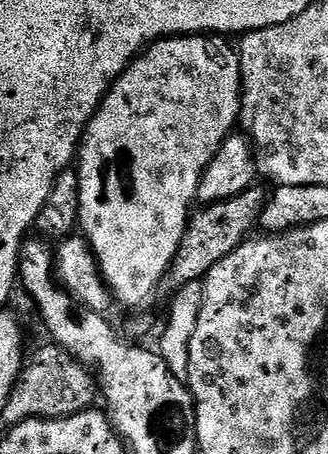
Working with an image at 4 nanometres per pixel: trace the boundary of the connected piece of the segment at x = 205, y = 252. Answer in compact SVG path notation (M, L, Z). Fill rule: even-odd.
M253 184L249 190L243 190L230 200L222 200L221 202L209 202L201 205L189 217L188 227L180 241L178 252L174 256L170 265L168 265L167 272L164 273L164 280L162 283L163 289L168 289L168 292L175 292L181 290L186 284L203 280L207 278L210 268L214 268L214 264L218 264L226 256L230 256L230 252L234 252L237 248L245 242L245 240L253 233L252 225L257 225L264 212L264 203L266 201L266 190L260 187L260 184Z

